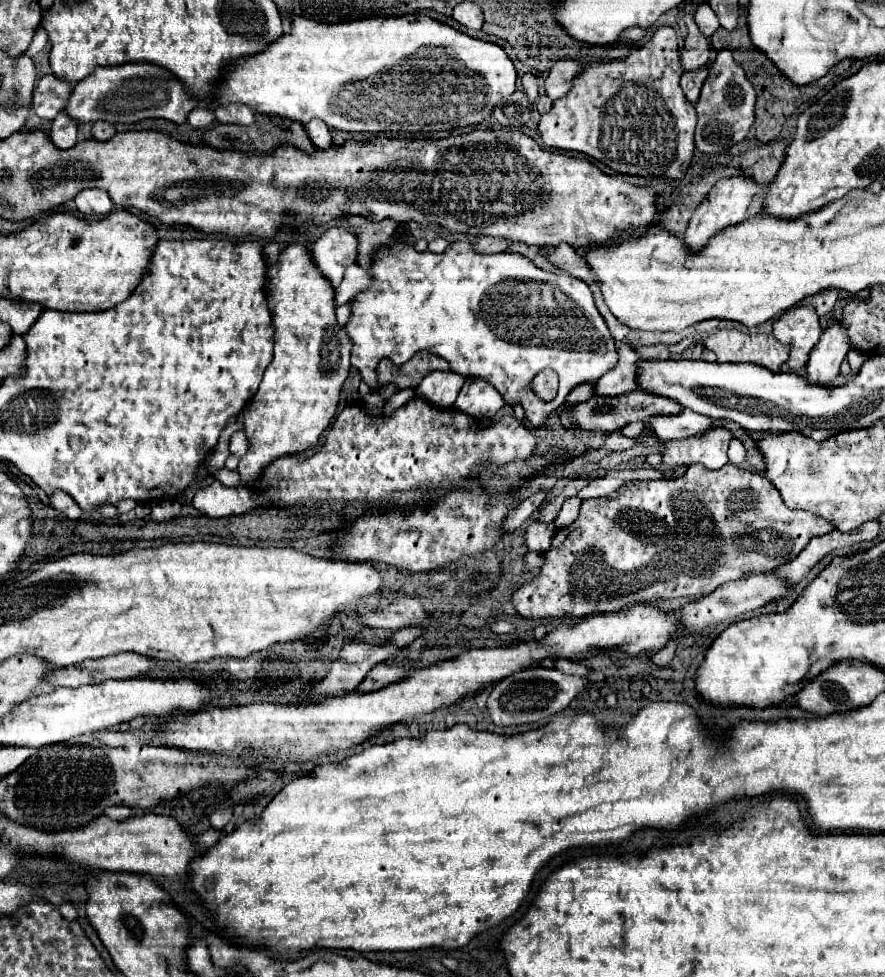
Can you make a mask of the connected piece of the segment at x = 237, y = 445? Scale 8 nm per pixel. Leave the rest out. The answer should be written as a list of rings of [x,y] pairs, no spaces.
[[[239,429],[239,431],[233,433],[231,443],[229,443],[229,449],[231,449],[231,453],[237,455],[237,457],[241,457],[241,455],[247,453],[249,441],[247,441],[247,435],[245,435],[245,429]]]

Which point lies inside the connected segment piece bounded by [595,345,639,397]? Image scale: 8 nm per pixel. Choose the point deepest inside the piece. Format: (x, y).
(622, 378)

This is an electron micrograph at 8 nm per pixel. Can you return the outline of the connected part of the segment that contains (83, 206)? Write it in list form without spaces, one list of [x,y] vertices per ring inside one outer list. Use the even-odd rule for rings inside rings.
[[[83,189],[75,197],[75,205],[77,205],[79,213],[89,215],[89,217],[109,215],[113,211],[113,203],[111,203],[109,195],[101,189]]]

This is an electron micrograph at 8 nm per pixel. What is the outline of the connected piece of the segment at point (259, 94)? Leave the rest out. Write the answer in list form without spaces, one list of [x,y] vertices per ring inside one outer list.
[[[415,13],[409,17],[373,17],[369,21],[351,21],[345,25],[325,25],[313,19],[303,19],[303,17],[293,17],[293,29],[291,33],[285,33],[273,49],[267,49],[261,53],[261,57],[255,57],[253,61],[241,61],[233,73],[229,73],[229,81],[225,81],[225,89],[221,89],[221,97],[217,97],[217,105],[229,105],[229,103],[247,103],[251,109],[259,113],[271,113],[279,117],[289,117],[299,123],[307,123],[313,117],[325,121],[331,129],[341,129],[341,131],[395,131],[395,133],[437,133],[437,131],[453,131],[453,129],[463,129],[469,125],[477,125],[491,117],[495,105],[509,97],[515,91],[515,81],[517,81],[517,71],[513,67],[513,61],[505,53],[501,45],[469,37],[437,19],[431,19],[429,15]]]

